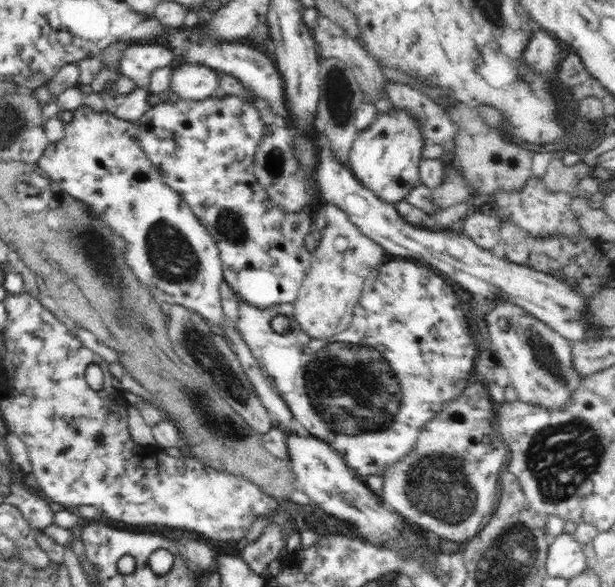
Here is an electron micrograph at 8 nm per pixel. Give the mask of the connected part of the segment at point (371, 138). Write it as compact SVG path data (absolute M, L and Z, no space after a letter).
M394 108L388 113L378 112L375 121L360 131L350 147L348 168L371 192L396 205L420 184L421 149L426 143L417 120L407 110Z

